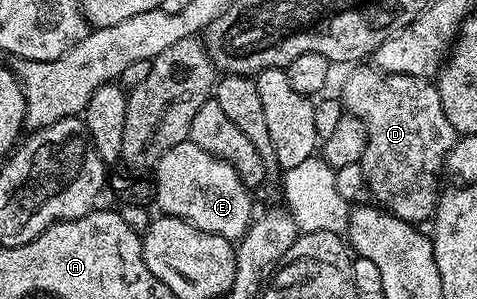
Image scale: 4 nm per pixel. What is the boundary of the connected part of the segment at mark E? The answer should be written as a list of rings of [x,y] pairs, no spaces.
[[[190,139],[170,146],[166,154],[154,166],[156,185],[155,207],[165,216],[177,216],[190,220],[207,232],[218,234],[233,242],[239,241],[254,219],[252,212],[253,193],[242,182],[242,178],[222,158],[206,154],[206,150],[194,146]]]

